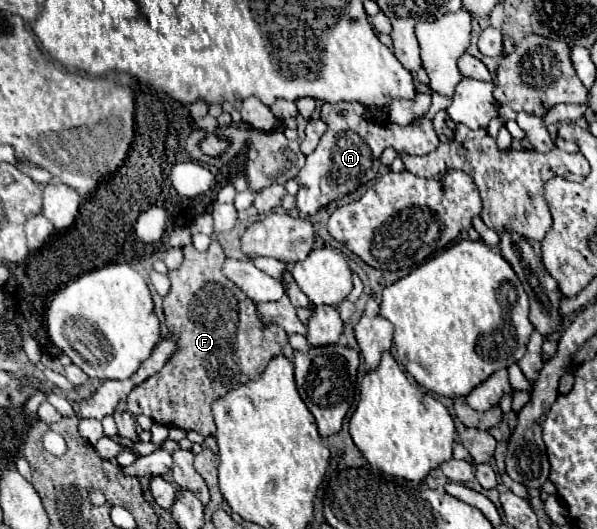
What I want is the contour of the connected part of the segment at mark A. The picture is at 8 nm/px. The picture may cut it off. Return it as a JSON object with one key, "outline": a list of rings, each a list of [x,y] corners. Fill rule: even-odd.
{"outline":[[[324,103],[320,119],[328,129],[322,135],[318,147],[306,157],[306,165],[296,177],[300,185],[296,207],[302,215],[314,215],[328,203],[342,199],[360,185],[372,181],[378,175],[380,155],[386,147],[396,149],[400,155],[428,155],[440,145],[430,119],[418,127],[400,127],[394,123],[380,125],[376,121],[368,121],[366,107],[360,103]]]}

